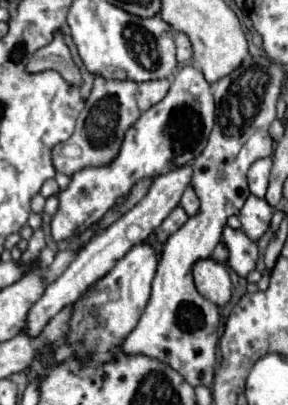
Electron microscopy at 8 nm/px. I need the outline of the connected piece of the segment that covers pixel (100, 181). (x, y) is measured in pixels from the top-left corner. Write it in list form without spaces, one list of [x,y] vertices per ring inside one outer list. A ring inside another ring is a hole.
[[[182,66],[172,80],[172,86],[162,102],[144,112],[138,122],[126,132],[120,154],[110,166],[84,168],[76,172],[70,186],[60,192],[60,208],[52,218],[52,238],[56,242],[68,240],[88,226],[98,222],[120,196],[128,194],[130,188],[150,176],[166,174],[176,166],[192,162],[206,146],[210,130],[214,126],[214,98],[210,84],[202,72],[194,66]]]

